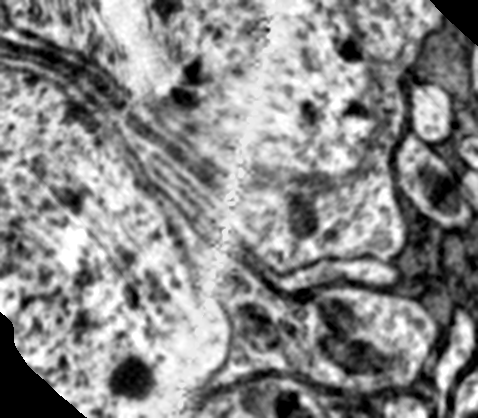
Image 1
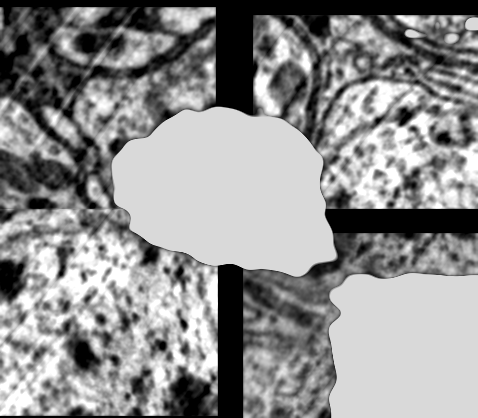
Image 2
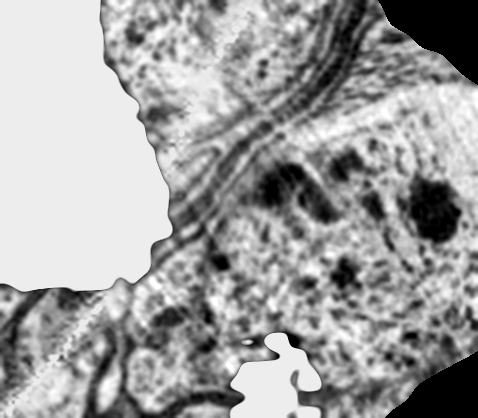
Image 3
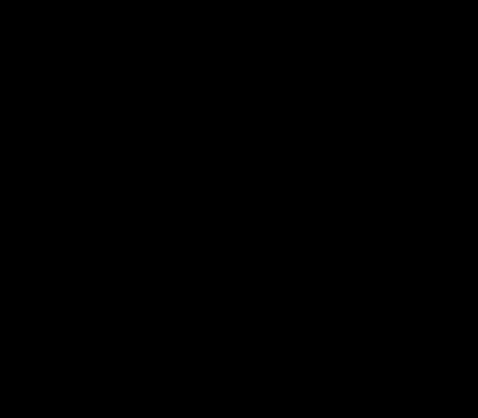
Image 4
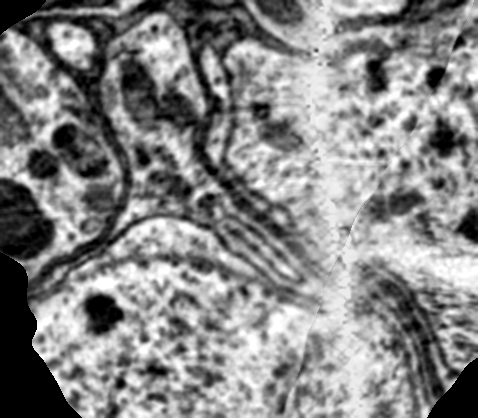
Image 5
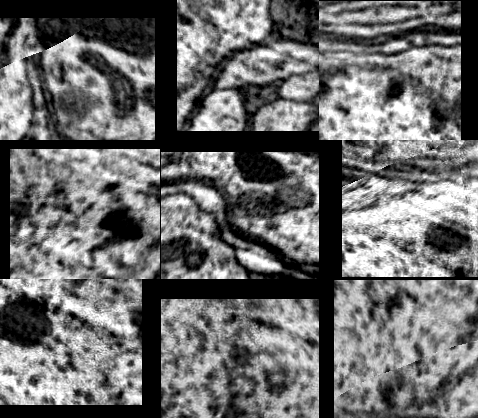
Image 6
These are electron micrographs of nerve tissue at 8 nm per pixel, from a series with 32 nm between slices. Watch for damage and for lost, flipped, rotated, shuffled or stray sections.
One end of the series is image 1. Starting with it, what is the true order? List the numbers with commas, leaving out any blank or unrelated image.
1, 5, 2, 3, 6

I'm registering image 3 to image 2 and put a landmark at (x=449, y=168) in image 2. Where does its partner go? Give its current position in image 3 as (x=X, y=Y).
(x=157, y=85)

